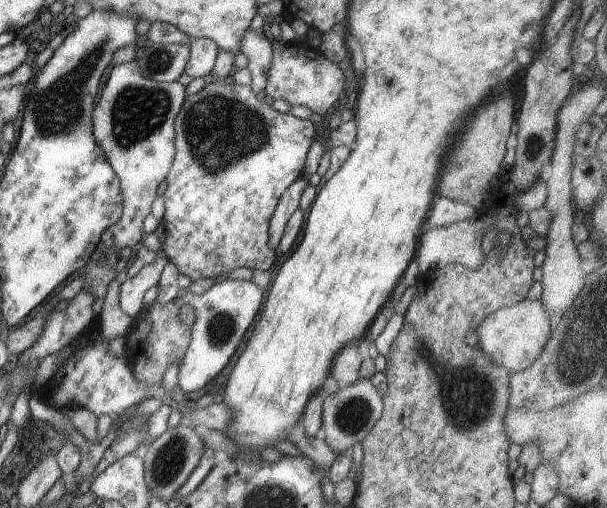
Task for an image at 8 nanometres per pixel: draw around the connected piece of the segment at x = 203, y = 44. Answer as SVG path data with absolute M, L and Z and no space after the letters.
M193 39L190 42L190 57L184 70L185 74L189 74L191 78L211 74L219 49L213 39Z

